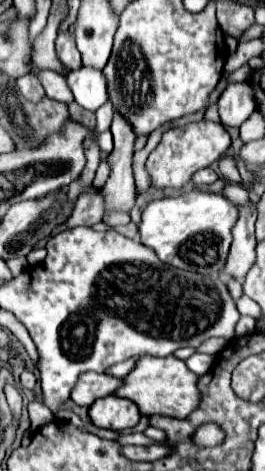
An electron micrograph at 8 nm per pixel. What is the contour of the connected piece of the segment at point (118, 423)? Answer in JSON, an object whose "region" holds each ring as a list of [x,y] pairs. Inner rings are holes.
{"region":[[[116,395],[96,399],[94,405],[90,405],[88,415],[96,427],[112,431],[132,429],[140,421],[140,411],[136,405],[132,405],[132,401],[118,399]]]}

